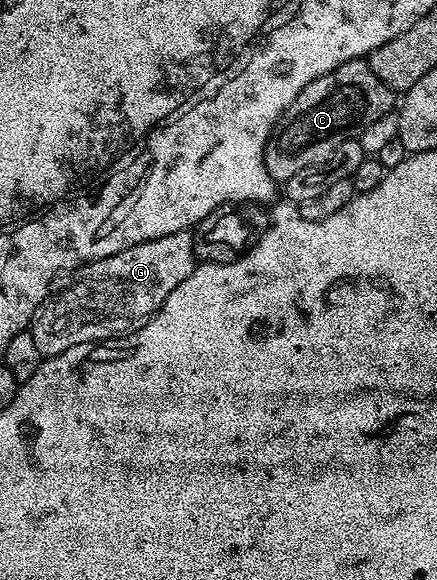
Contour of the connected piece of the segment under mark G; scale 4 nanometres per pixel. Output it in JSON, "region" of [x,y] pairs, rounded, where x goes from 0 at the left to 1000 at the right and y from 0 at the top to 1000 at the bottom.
{"region":[[[439,397],[398,400],[362,414],[307,421],[307,428],[288,428],[261,441],[201,452],[162,467],[112,505],[73,548],[69,572],[94,614],[140,610],[151,600],[169,600],[169,593],[279,583],[332,562],[380,510],[449,464],[453,453],[439,407]]]}

